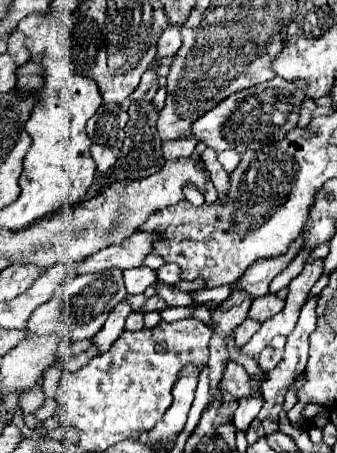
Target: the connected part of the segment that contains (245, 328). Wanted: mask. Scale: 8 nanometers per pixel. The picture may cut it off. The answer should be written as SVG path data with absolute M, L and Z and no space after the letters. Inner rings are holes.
M247 318L241 326L237 326L237 330L235 330L235 344L241 348L241 346L245 346L247 342L249 342L249 338L257 332L261 328L261 324L257 322L257 320L251 320L251 318Z

